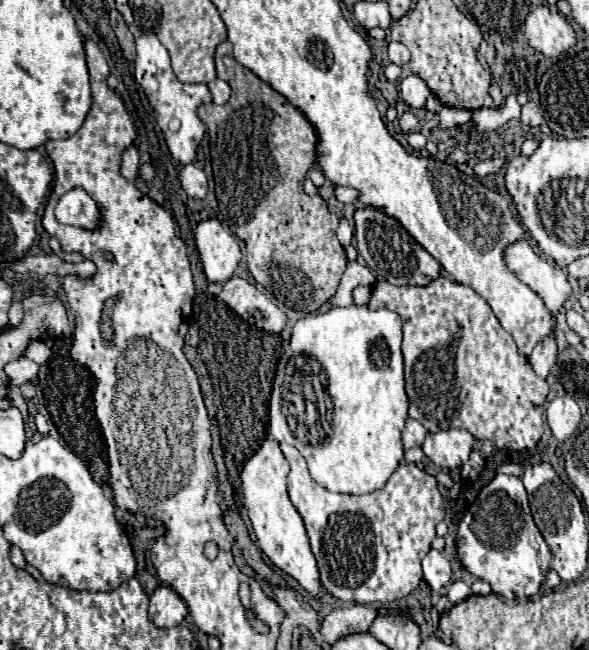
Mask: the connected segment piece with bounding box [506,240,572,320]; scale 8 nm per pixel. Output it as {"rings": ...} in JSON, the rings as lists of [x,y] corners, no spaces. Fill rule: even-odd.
{"rings":[[[520,240],[506,248],[506,264],[526,286],[530,286],[544,300],[550,316],[556,320],[556,314],[572,294],[568,274],[554,262],[538,256],[526,240]]]}

